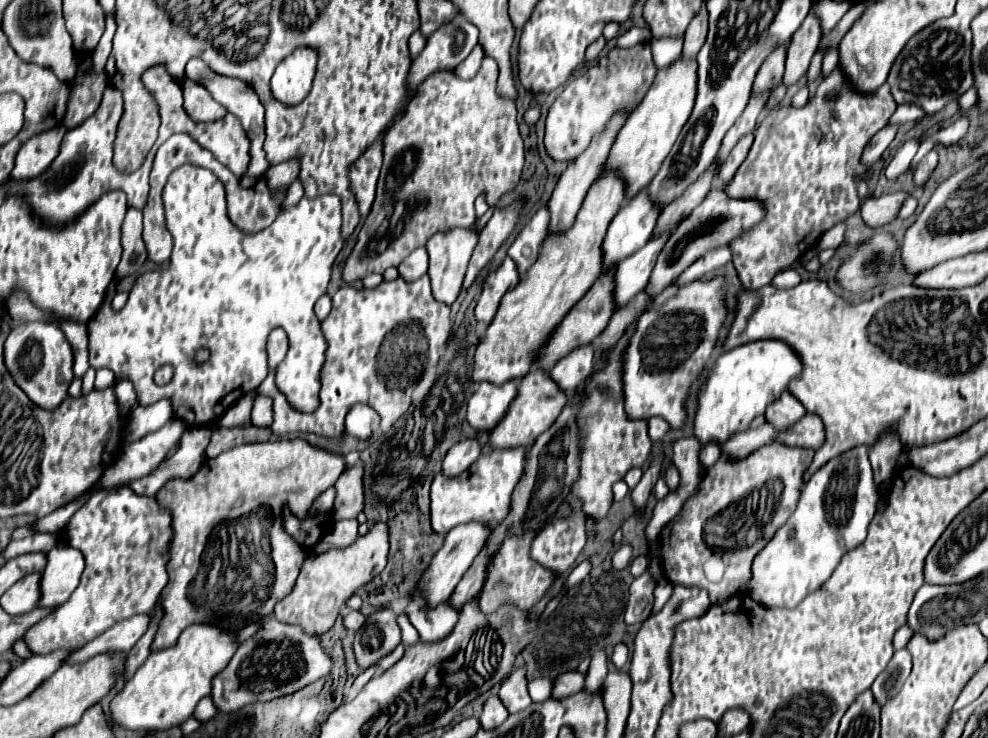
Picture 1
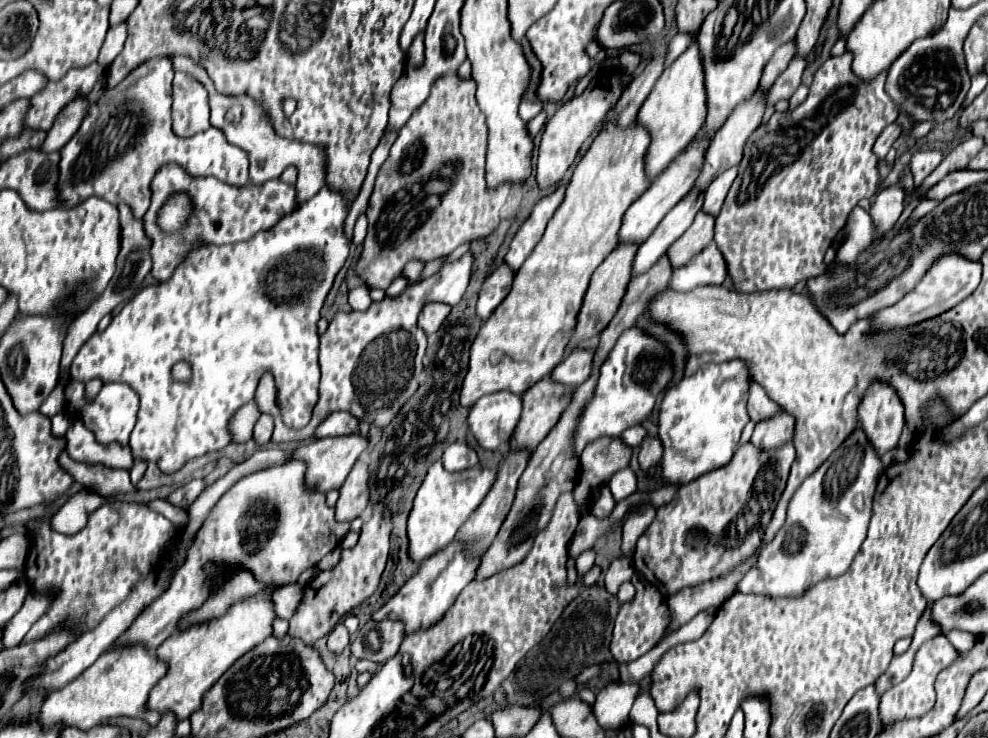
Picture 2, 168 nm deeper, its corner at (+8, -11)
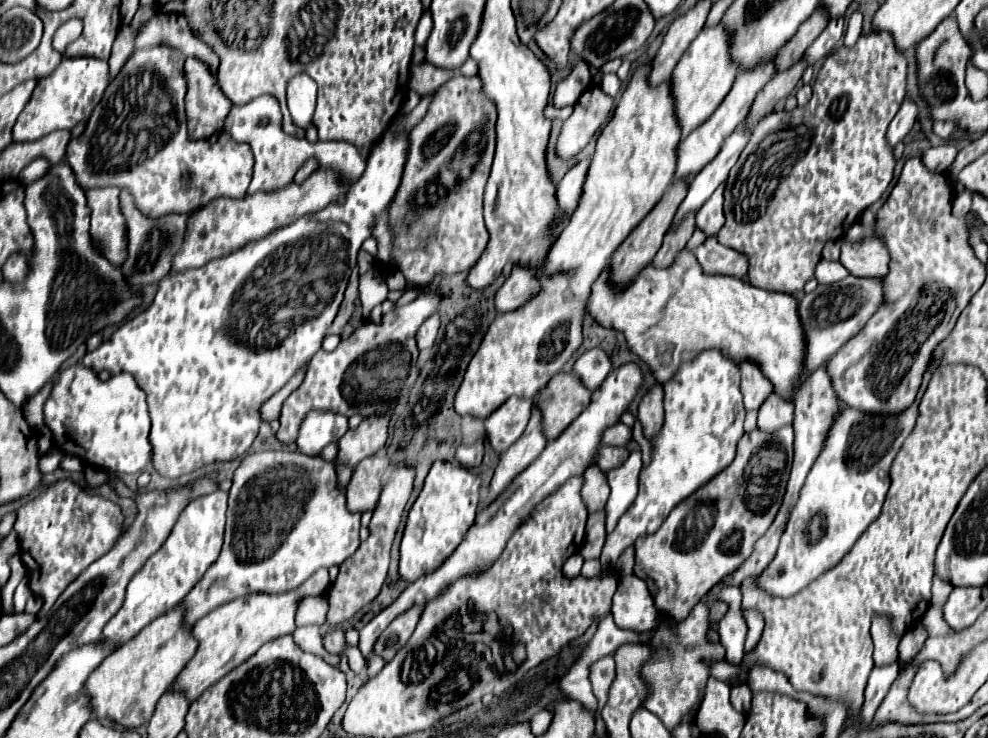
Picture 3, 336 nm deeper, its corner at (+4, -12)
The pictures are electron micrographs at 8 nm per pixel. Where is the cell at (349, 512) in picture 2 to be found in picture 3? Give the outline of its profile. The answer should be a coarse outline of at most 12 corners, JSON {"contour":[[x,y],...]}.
{"contour":[[388,459],[356,465],[346,487],[350,513],[372,511]]}

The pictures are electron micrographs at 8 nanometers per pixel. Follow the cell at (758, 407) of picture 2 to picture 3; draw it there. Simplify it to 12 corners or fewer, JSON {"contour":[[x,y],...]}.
{"contour":[[742,363],[744,407],[758,411],[774,387],[754,365]]}

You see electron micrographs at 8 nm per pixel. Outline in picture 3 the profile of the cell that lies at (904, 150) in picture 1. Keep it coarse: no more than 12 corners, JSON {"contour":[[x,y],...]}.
{"contour":[[872,233],[844,239],[840,263],[856,277],[886,277],[890,253]]}

